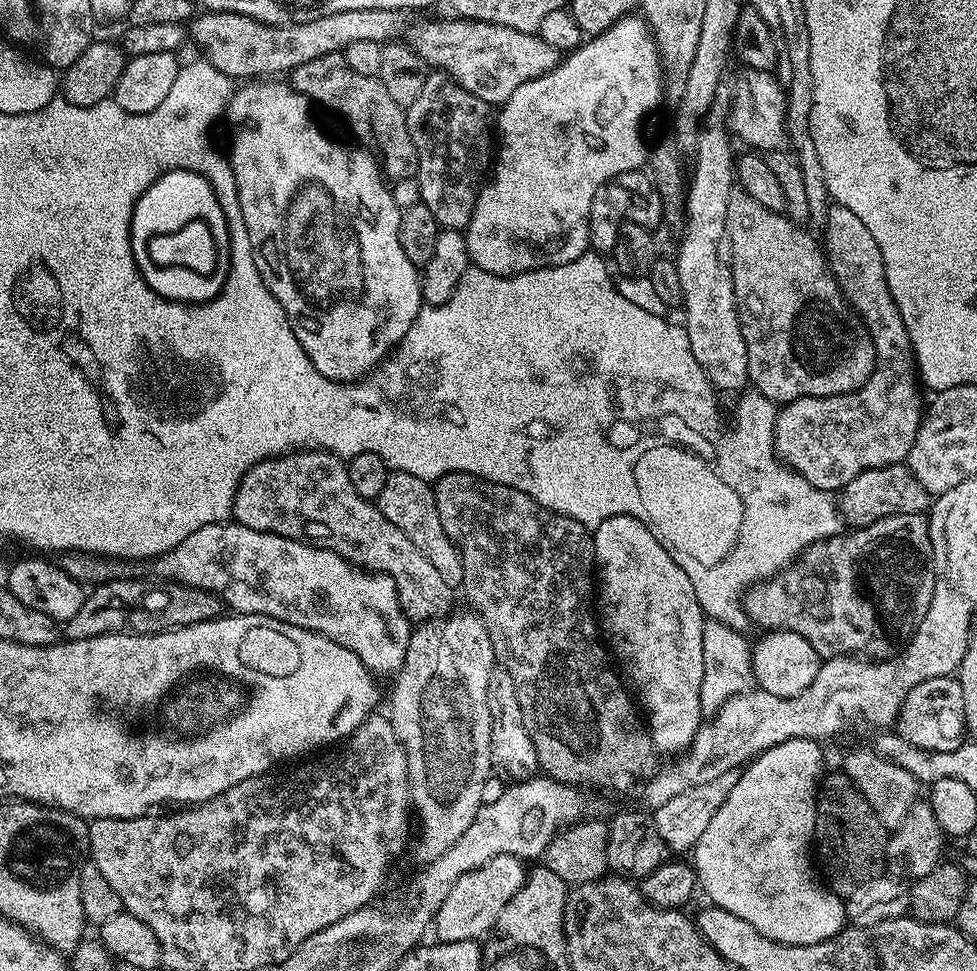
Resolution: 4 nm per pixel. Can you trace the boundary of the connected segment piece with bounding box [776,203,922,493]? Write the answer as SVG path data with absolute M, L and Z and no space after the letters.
M837 203L831 205L824 233L826 233L826 238L824 237L826 255L830 261L832 274L839 282L840 289L849 304L859 312L861 320L872 335L872 341L876 347L876 371L878 372L876 380L880 380L880 384L884 384L884 380L888 380L888 384L894 382L896 392L900 392L900 396L896 396L896 404L900 404L900 420L896 420L896 440L868 440L868 436L864 436L864 428L860 428L860 424L852 420L852 404L844 404L844 400L827 400L825 396L799 396L797 400L783 405L777 411L776 454L780 458L780 463L797 472L802 478L806 478L806 482L810 482L815 488L821 488L823 492L835 493L866 470L907 461L910 446L920 429L922 402L920 406L921 389L918 387L918 372L914 367L912 342L908 337L902 314L896 305L896 299L892 297L892 291L886 282L882 250L878 250L878 242L874 242L874 234L866 230L858 214L846 210L846 206Z

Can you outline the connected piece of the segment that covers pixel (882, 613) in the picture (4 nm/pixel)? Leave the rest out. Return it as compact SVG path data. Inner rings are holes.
M923 512L894 514L848 531L814 542L777 576L752 585L743 598L749 621L761 624L764 630L793 632L806 638L821 658L849 654L888 658L899 653L902 641L926 614L938 583L938 560L932 557L934 532L929 517Z

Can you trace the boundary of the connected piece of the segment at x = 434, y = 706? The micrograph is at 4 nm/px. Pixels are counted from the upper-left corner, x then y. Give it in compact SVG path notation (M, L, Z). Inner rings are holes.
M471 610L455 612L445 615L443 618L425 620L413 627L412 637L406 646L404 666L395 675L396 685L392 688L390 719L394 726L394 734L398 734L401 744L404 745L406 766L408 767L408 789L412 792L415 815L417 817L420 815L420 837L416 840L416 856L421 860L420 864L424 866L431 863L432 860L436 860L442 854L446 854L446 850L450 850L450 846L454 846L454 842L458 842L458 838L462 838L462 833L470 827L470 822L474 822L480 805L485 803L484 783L487 782L488 776L493 775L492 759L490 758L490 702L486 702L486 690L490 690L492 669L497 667L494 646L490 642L490 634L480 616L477 616Z

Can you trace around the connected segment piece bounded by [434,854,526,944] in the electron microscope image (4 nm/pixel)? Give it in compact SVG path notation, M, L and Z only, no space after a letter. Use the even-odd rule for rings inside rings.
M502 854L498 858L490 858L486 866L474 870L470 874L462 874L454 886L450 886L450 894L446 894L446 902L436 912L434 921L435 939L441 944L446 942L462 942L463 940L479 941L487 937L495 929L498 914L502 914L502 906L518 894L524 885L526 875L525 861L519 856Z

